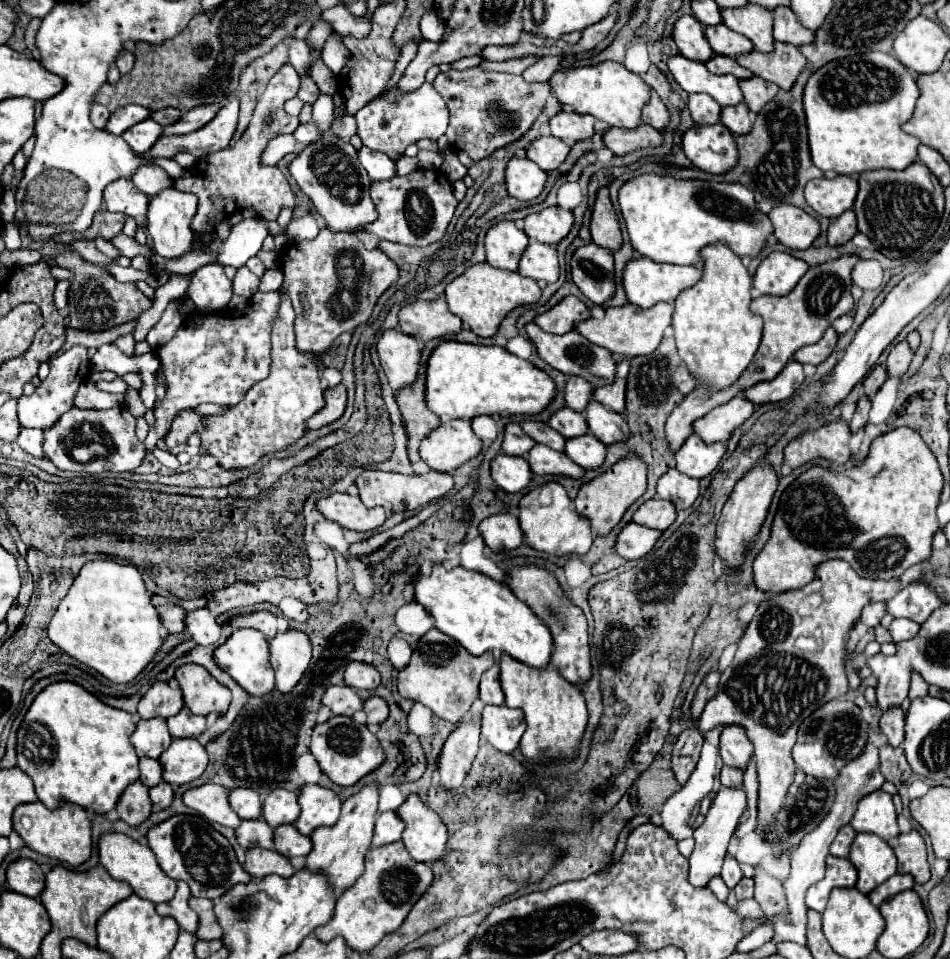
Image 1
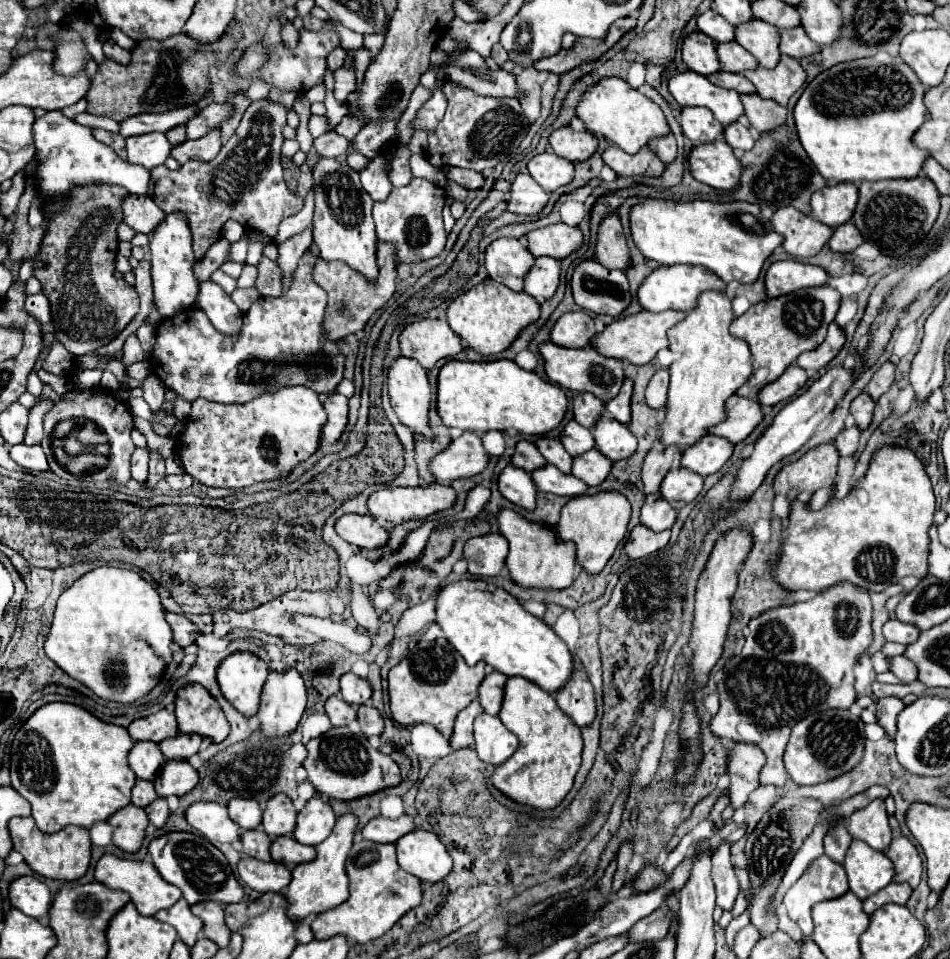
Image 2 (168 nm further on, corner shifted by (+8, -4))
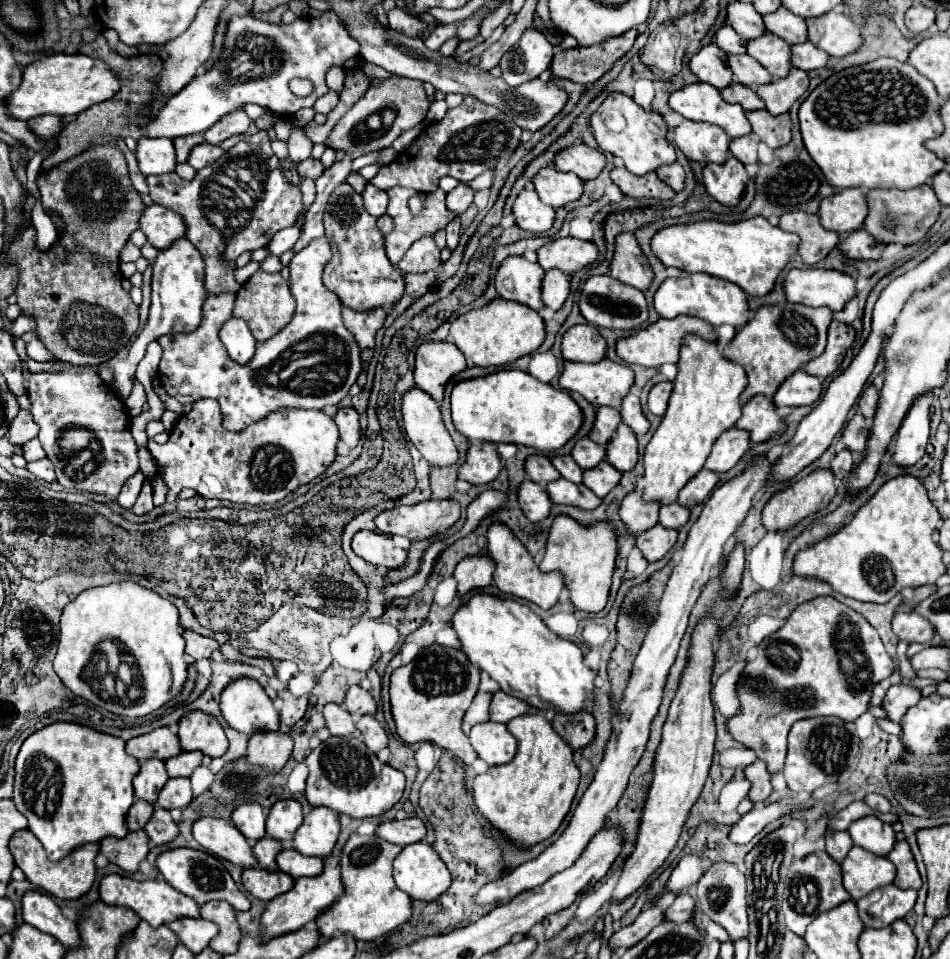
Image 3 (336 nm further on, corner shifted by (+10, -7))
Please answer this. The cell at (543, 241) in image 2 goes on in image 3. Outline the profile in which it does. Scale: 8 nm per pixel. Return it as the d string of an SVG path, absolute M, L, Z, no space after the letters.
M558 237L538 249L538 263L544 269L560 269L564 273L574 273L590 265L598 255L592 241L582 241L574 237Z

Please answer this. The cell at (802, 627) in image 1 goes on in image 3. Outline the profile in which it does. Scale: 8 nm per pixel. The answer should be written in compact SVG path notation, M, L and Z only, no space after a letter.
M816 597L798 605L786 623L758 645L756 659L744 665L738 681L740 713L728 719L728 731L738 743L746 745L758 759L768 763L768 773L780 773L786 759L786 737L794 721L818 715L834 715L844 721L858 719L868 709L874 681L882 681L892 671L894 661L886 653L878 631L864 619L864 615L834 597Z

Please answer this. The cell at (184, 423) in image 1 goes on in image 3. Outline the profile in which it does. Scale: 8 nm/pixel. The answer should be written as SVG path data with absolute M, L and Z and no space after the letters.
M146 479L144 485L142 485L142 491L140 491L140 495L138 495L138 501L136 501L134 507L132 507L132 511L134 511L136 515L144 515L144 513L148 513L152 507L154 507L154 505L152 505L152 487L150 487L150 481Z

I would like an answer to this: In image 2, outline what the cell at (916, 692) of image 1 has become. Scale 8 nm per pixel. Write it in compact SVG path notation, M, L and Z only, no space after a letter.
M894 656L890 662L890 672L894 672L898 676L898 680L902 680L904 684L910 684L918 678L918 668L912 660L908 660L906 656Z

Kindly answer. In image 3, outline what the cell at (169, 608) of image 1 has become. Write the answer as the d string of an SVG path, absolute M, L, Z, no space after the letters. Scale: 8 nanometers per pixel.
M188 629L184 631L184 641L186 641L186 655L192 657L192 661L210 657L214 651L218 651L218 643L212 637L202 637Z

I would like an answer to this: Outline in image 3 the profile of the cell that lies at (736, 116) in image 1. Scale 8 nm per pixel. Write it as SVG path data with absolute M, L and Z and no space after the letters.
M744 135L740 139L732 139L730 141L730 153L742 161L744 165L746 163L756 163L758 157L756 157L756 139L752 139L750 135Z

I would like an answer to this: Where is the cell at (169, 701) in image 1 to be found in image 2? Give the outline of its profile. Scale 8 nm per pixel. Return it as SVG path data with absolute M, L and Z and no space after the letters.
M160 710L160 712L156 712L156 714L148 716L148 718L134 720L134 722L128 726L128 734L130 734L130 738L136 740L136 742L150 740L150 742L160 744L160 742L166 740L166 738L178 736L176 716L170 714L168 710Z

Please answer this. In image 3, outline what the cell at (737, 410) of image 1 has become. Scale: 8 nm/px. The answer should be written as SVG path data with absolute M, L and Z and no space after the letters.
M754 395L748 403L742 405L742 417L736 421L734 427L748 431L754 443L774 439L784 431L782 419L774 413L774 403L770 397Z

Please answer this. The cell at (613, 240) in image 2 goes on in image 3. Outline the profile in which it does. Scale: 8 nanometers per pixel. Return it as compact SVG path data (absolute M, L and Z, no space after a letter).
M620 233L616 237L614 257L610 261L608 275L640 291L646 291L650 287L654 273L632 233Z

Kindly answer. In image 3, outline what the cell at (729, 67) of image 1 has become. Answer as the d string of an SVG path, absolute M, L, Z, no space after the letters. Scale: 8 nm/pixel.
M732 83L724 89L720 89L724 101L728 103L738 103L742 105L746 111L754 111L754 109L764 109L764 101L750 89L750 87L744 87L740 83Z

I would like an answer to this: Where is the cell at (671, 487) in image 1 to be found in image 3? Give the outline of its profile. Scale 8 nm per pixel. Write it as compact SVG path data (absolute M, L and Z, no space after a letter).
M702 469L702 471L700 471L698 475L694 475L694 477L690 479L690 483L680 491L676 503L684 505L684 507L694 507L694 505L702 503L702 501L710 495L710 491L716 487L716 483L718 483L718 475L712 473L712 471Z

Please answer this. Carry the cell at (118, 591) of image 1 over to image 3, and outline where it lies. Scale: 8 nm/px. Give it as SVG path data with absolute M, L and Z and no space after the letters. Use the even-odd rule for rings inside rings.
M124 579L102 587L90 587L68 603L60 615L60 643L54 659L54 671L74 695L84 697L92 705L124 717L144 717L172 699L170 687L174 679L170 661L180 659L184 653L182 631L184 627L178 623L178 609L168 599L136 581ZM106 639L120 641L124 645L124 649L136 659L142 677L142 697L128 707L114 701L104 701L86 679L96 677L96 671L100 669L98 665L104 665L100 643Z

